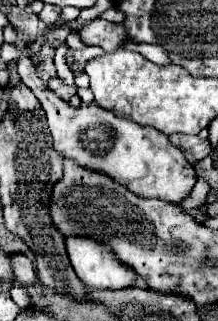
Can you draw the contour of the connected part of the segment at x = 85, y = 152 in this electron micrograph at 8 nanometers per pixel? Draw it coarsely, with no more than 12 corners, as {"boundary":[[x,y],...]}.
{"boundary":[[28,57],[54,149],[140,197],[178,203],[194,167],[168,135],[94,103],[72,107]]}

